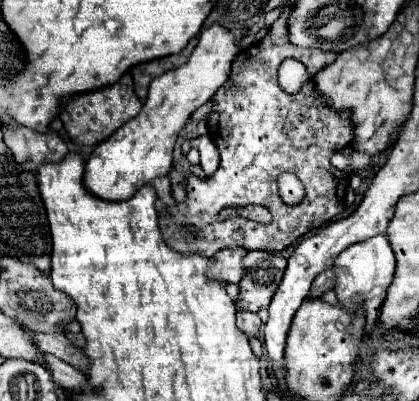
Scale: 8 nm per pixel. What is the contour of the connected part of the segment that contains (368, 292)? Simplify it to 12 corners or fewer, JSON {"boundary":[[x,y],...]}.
{"boundary":[[387,236],[345,248],[335,294],[371,334],[393,280]]}

